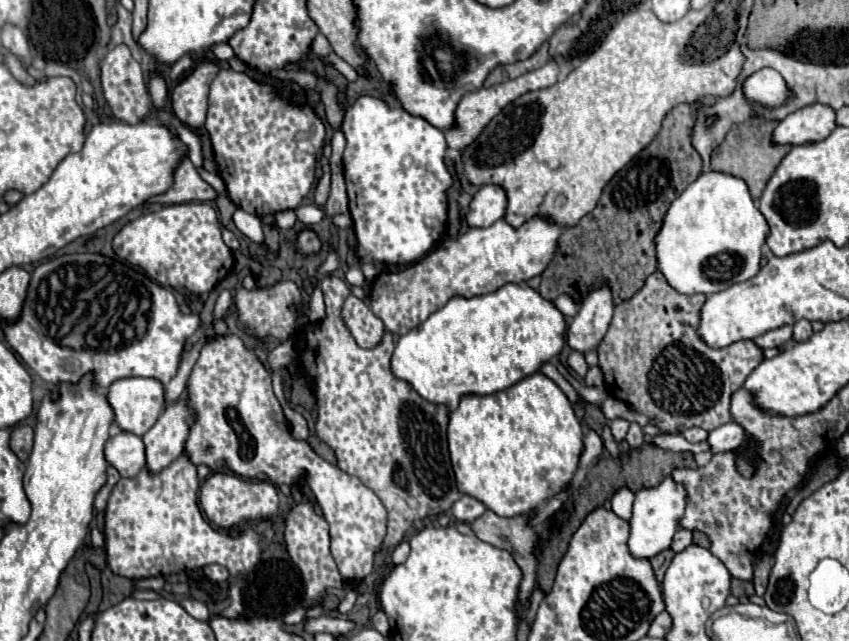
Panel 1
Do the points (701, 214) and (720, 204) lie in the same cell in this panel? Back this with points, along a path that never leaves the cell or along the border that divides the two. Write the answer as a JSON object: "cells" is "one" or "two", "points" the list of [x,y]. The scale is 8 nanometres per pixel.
{"cells":"one","points":[[709,205]]}

